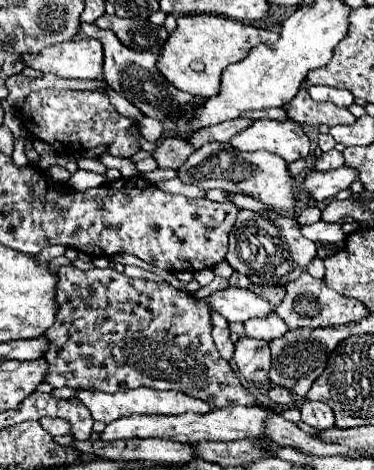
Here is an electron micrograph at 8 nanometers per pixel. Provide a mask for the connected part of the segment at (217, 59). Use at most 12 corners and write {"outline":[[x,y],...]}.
{"outline":[[181,16],[159,56],[179,90],[213,98],[221,72],[279,34]]}

